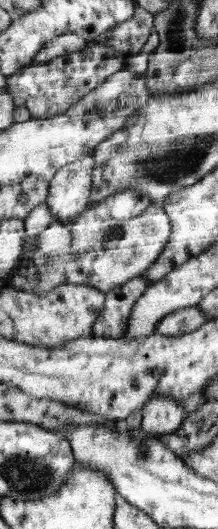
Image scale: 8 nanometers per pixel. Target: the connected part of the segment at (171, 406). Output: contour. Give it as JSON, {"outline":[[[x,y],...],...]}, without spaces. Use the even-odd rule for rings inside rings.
{"outline":[[[156,396],[150,399],[141,410],[141,428],[148,433],[160,435],[173,433],[180,428],[185,418],[184,407],[181,407],[172,396]]]}

